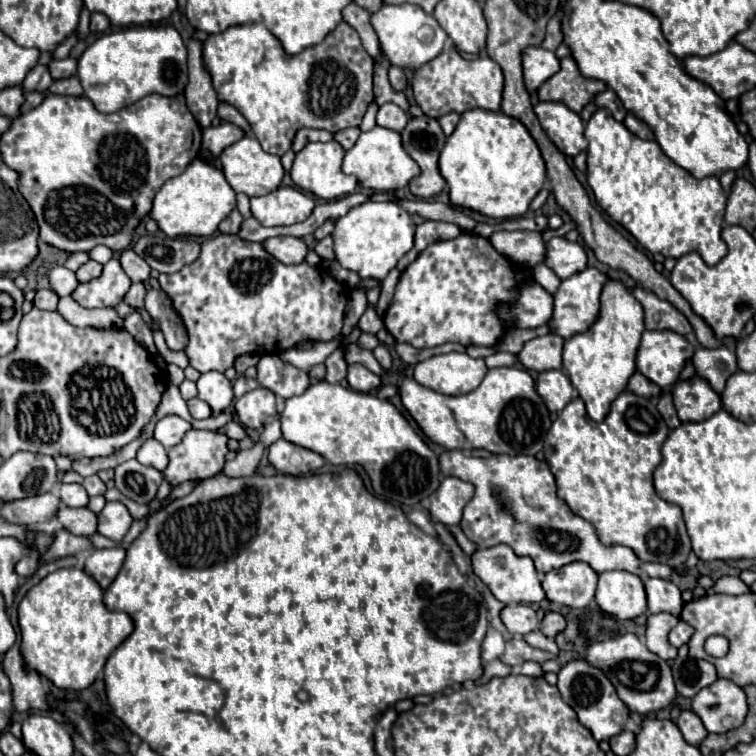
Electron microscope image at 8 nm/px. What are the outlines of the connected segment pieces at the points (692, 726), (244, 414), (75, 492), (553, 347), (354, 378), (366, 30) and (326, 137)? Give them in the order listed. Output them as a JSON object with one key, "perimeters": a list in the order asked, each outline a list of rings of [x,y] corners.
{"perimeters":[[[[682,711],[678,721],[676,721],[676,725],[678,725],[678,729],[684,735],[684,739],[690,745],[698,745],[708,735],[708,731],[704,729],[700,717],[696,717],[696,713],[692,713],[692,711]]],[[[258,387],[236,401],[236,417],[248,429],[260,429],[276,415],[276,395],[270,389]]],[[[62,483],[60,485],[60,499],[68,507],[86,507],[88,493],[78,483]]],[[[544,335],[534,337],[524,343],[522,351],[516,355],[520,365],[528,371],[544,371],[544,369],[562,369],[562,337]]],[[[360,363],[348,365],[348,377],[346,379],[354,391],[362,391],[362,393],[370,393],[370,391],[378,389],[382,383],[380,377],[376,377],[372,371],[368,371]]],[[[350,1],[350,3],[344,7],[344,11],[342,11],[342,19],[358,31],[358,35],[360,35],[360,39],[362,39],[362,45],[364,45],[364,49],[368,51],[368,55],[370,55],[372,59],[376,59],[376,61],[382,61],[378,37],[376,37],[372,25],[370,25],[370,13],[368,13],[364,7],[360,7],[360,5],[356,5],[354,1]]],[[[300,129],[292,141],[292,149],[300,151],[308,141],[330,141],[332,133],[320,129]]]]}

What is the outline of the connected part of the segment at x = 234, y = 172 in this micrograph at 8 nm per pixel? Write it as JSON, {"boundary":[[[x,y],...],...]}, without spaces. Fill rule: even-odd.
{"boundary":[[[244,137],[240,141],[236,141],[234,145],[226,147],[220,153],[220,163],[222,163],[222,171],[230,183],[230,187],[238,193],[246,193],[248,197],[256,197],[256,195],[264,195],[270,193],[272,189],[276,189],[282,181],[284,175],[284,167],[280,163],[280,157],[266,153],[260,143],[254,137]]]}

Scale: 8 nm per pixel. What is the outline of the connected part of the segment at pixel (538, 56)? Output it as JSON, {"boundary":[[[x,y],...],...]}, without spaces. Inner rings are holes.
{"boundary":[[[526,47],[522,51],[522,67],[524,67],[524,83],[528,91],[536,91],[548,77],[560,69],[558,57],[542,47]]]}

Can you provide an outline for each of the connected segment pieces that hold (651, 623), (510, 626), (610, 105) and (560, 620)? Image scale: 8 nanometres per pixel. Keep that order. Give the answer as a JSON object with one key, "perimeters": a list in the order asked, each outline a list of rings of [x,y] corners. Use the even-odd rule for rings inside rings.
{"perimeters":[[[[650,613],[646,619],[646,647],[664,661],[678,655],[678,649],[668,643],[668,633],[676,623],[676,617],[670,613]]],[[[510,603],[500,611],[500,619],[512,635],[526,635],[538,627],[536,611],[530,605]]],[[[606,89],[606,91],[598,93],[598,95],[594,97],[594,103],[596,103],[596,107],[608,109],[608,111],[612,113],[612,117],[616,117],[616,121],[624,121],[626,113],[628,113],[612,89]]],[[[546,613],[546,617],[542,619],[542,623],[540,623],[540,631],[546,635],[546,637],[550,637],[550,639],[554,639],[560,631],[564,631],[566,629],[566,621],[564,621],[564,617],[560,615],[560,613]]]]}

